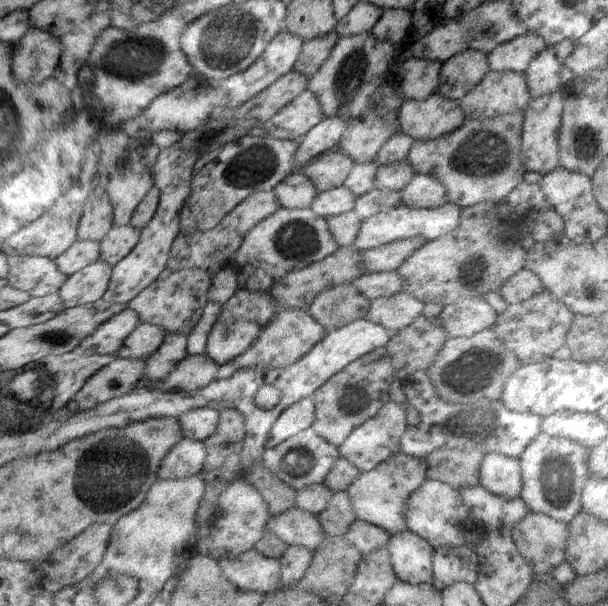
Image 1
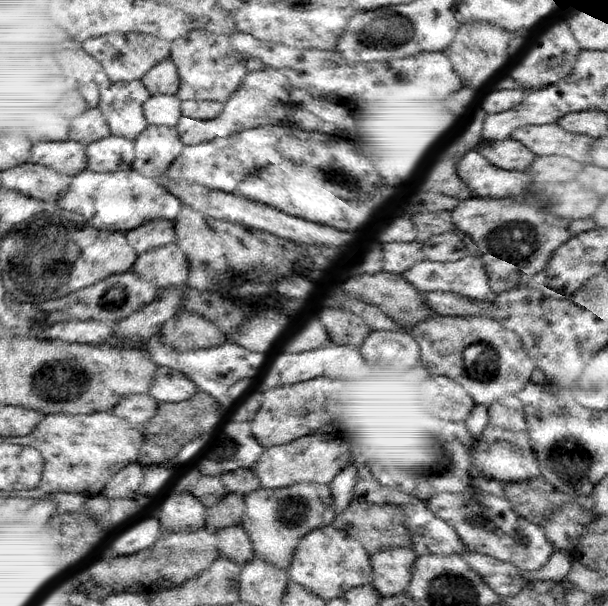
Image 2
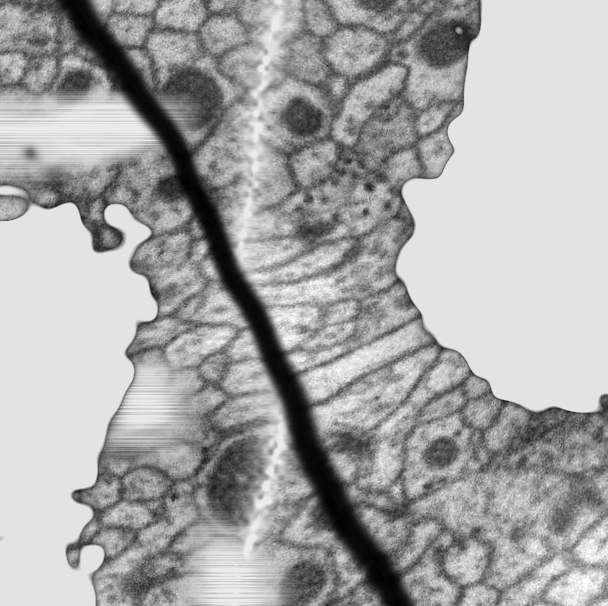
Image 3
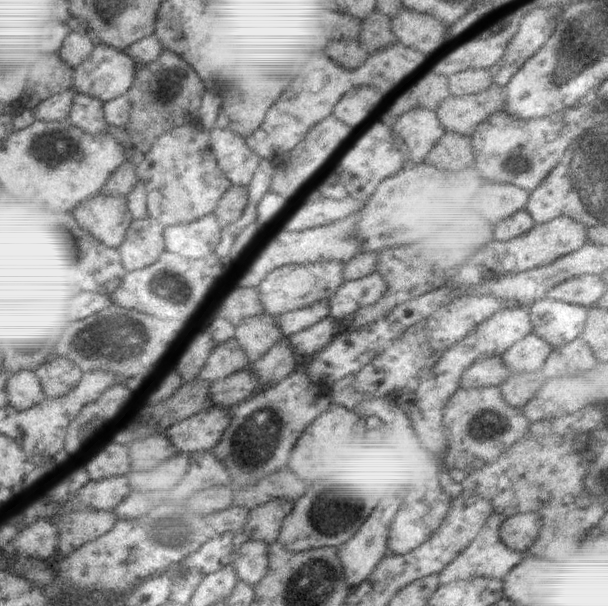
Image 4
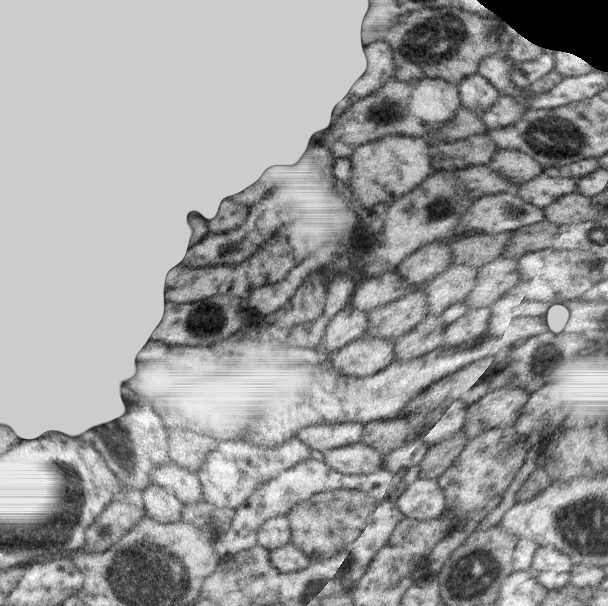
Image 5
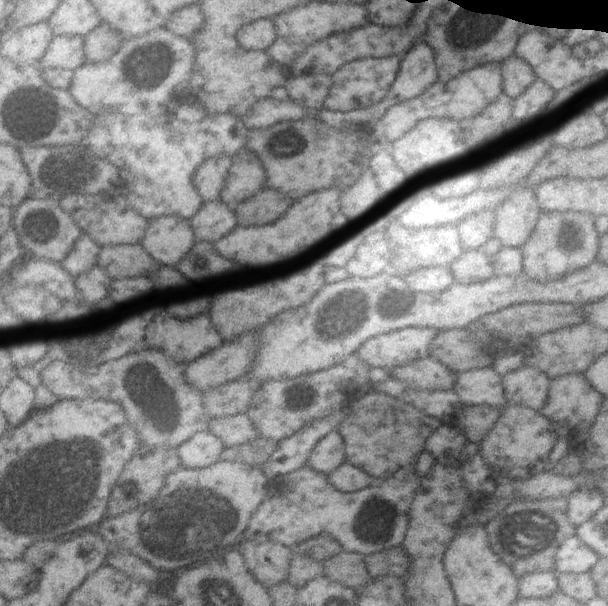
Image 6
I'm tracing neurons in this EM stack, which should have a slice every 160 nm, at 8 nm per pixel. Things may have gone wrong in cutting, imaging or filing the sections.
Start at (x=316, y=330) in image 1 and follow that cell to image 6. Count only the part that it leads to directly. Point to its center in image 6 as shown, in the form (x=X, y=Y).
(x=428, y=372)

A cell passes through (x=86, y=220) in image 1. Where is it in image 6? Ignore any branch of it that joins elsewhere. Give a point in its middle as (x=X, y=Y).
(x=245, y=174)

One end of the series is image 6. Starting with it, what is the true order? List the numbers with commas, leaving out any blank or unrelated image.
6, 5, 4, 3, 2, 1

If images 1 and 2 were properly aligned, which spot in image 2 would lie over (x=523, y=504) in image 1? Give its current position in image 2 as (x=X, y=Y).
(x=397, y=589)

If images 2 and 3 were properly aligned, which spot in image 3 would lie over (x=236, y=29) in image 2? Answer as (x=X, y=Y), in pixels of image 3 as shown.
(x=436, y=496)

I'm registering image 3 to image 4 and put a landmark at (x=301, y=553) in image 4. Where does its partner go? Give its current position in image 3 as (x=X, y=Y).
(x=290, y=558)

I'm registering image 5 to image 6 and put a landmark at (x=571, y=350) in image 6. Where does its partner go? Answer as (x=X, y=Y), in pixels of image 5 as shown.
(x=562, y=356)

